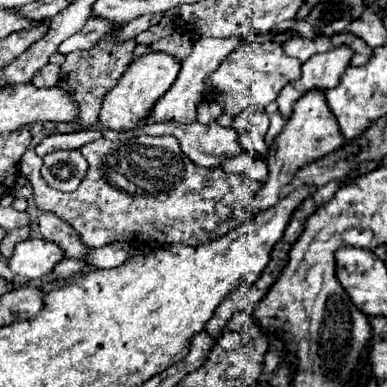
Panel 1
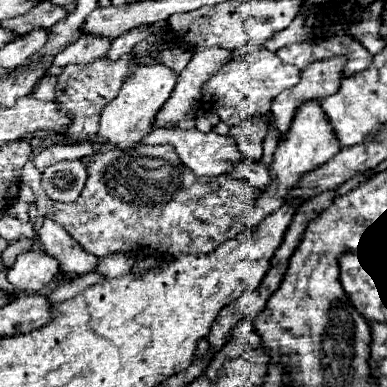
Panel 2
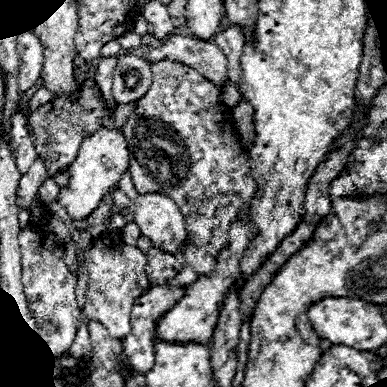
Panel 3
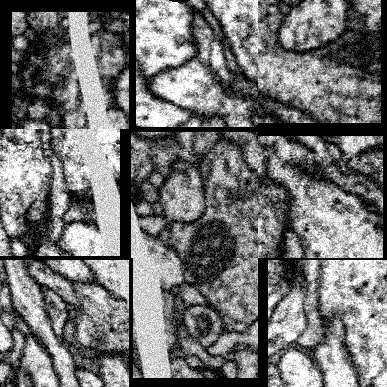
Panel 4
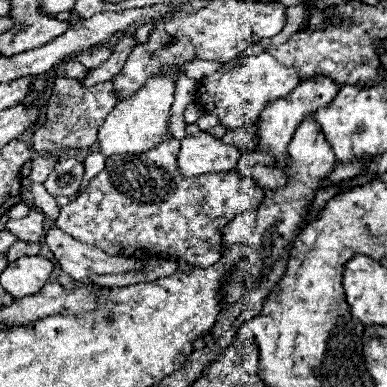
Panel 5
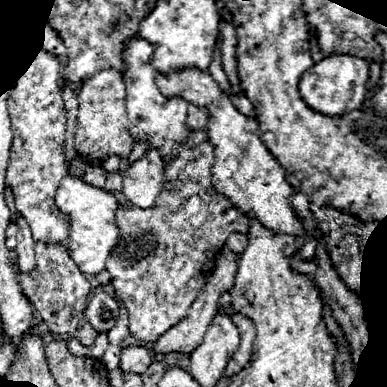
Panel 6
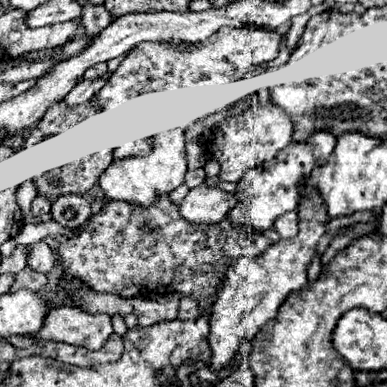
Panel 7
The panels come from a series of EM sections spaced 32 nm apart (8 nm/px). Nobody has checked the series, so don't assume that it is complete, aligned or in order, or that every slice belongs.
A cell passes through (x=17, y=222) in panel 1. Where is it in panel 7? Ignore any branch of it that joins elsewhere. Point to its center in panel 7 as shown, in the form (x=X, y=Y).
(x=41, y=258)

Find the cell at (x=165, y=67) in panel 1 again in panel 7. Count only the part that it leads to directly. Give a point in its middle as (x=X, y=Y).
(x=139, y=181)

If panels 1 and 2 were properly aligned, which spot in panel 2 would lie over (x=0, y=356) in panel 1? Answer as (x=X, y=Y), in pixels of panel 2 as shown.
(x=3, y=368)

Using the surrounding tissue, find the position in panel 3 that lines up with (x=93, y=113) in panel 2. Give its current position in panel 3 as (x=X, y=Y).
(x=80, y=131)

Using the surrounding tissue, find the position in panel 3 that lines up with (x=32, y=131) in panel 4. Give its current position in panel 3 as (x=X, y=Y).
(x=72, y=318)

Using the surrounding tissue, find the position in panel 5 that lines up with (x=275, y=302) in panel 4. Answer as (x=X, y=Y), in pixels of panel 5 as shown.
(x=99, y=245)

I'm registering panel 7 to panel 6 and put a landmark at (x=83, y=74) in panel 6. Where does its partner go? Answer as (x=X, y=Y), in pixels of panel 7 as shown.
(x=279, y=97)

